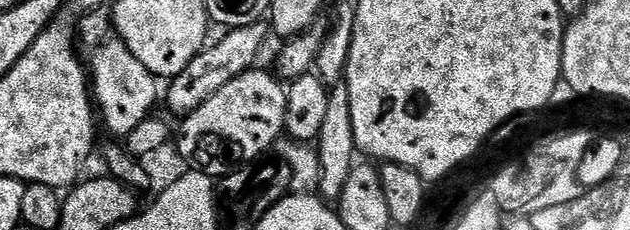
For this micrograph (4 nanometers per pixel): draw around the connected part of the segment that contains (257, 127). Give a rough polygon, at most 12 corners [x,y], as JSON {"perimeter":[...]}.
{"perimeter":[[253,67],[184,117],[176,146],[215,179],[283,136],[287,86]]}

